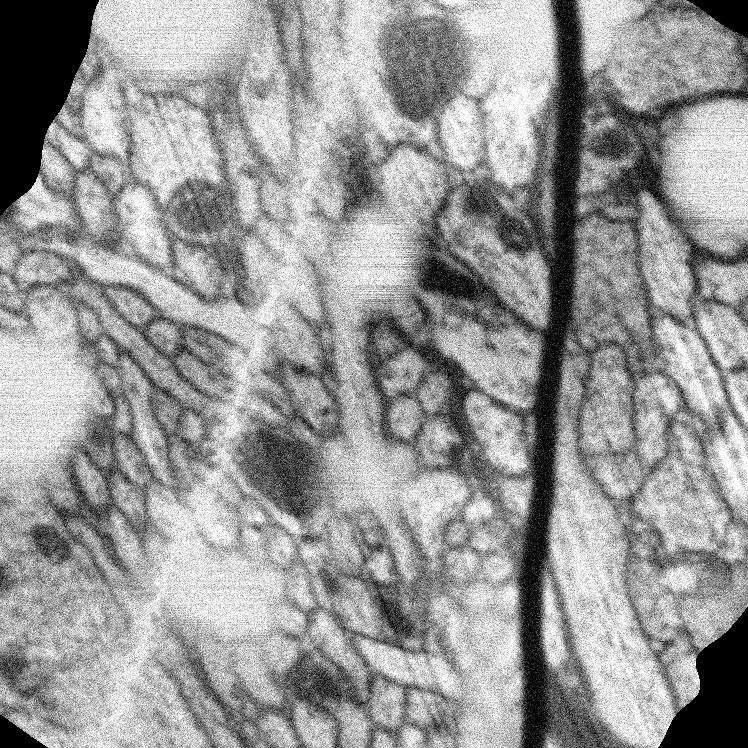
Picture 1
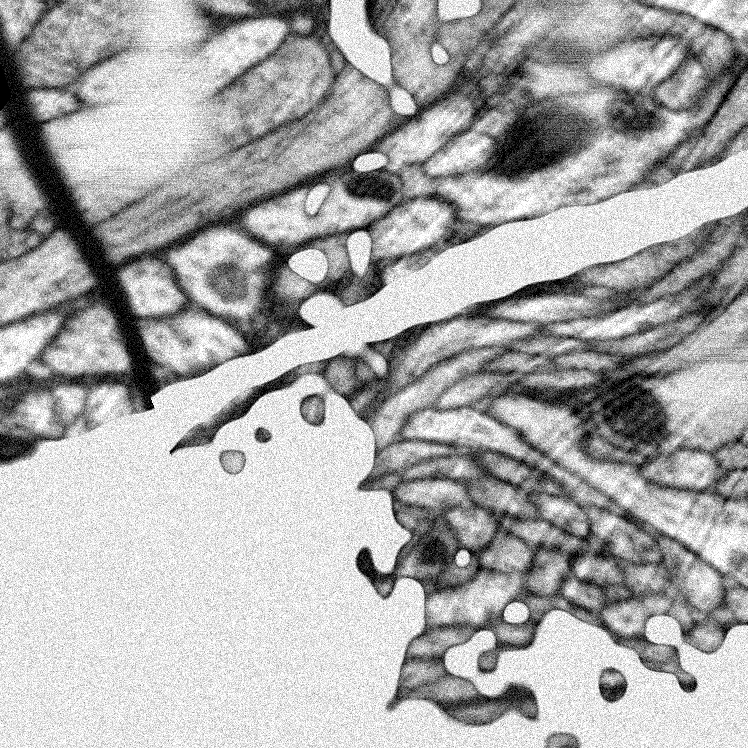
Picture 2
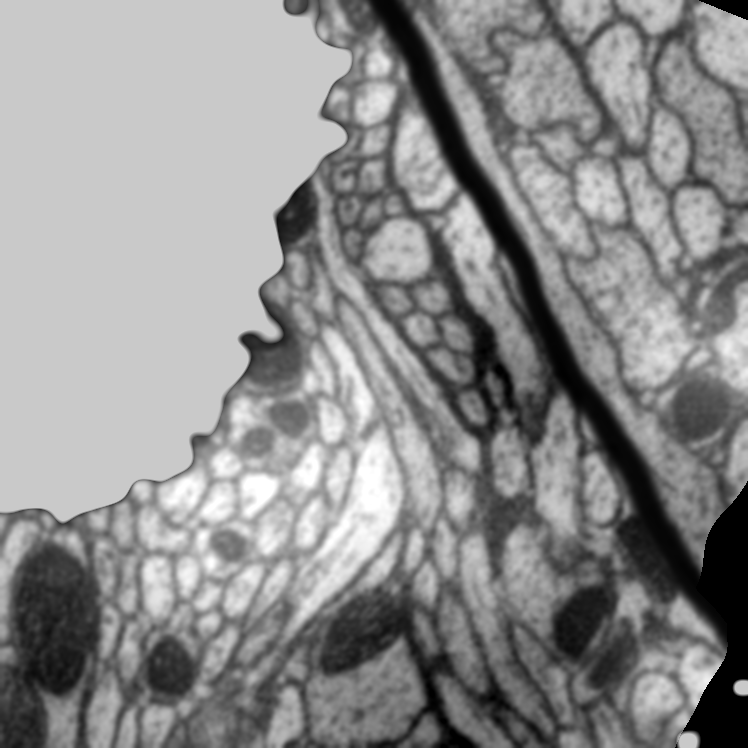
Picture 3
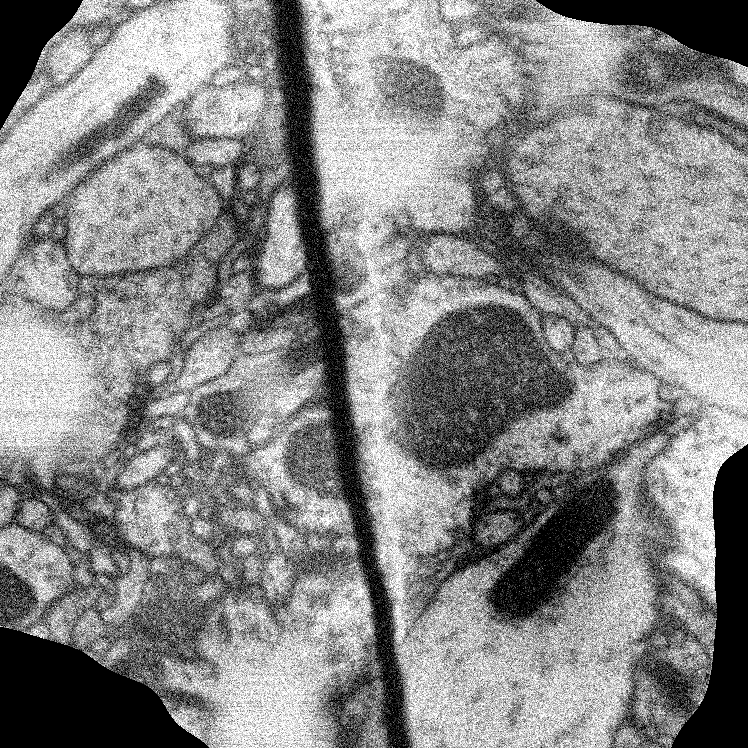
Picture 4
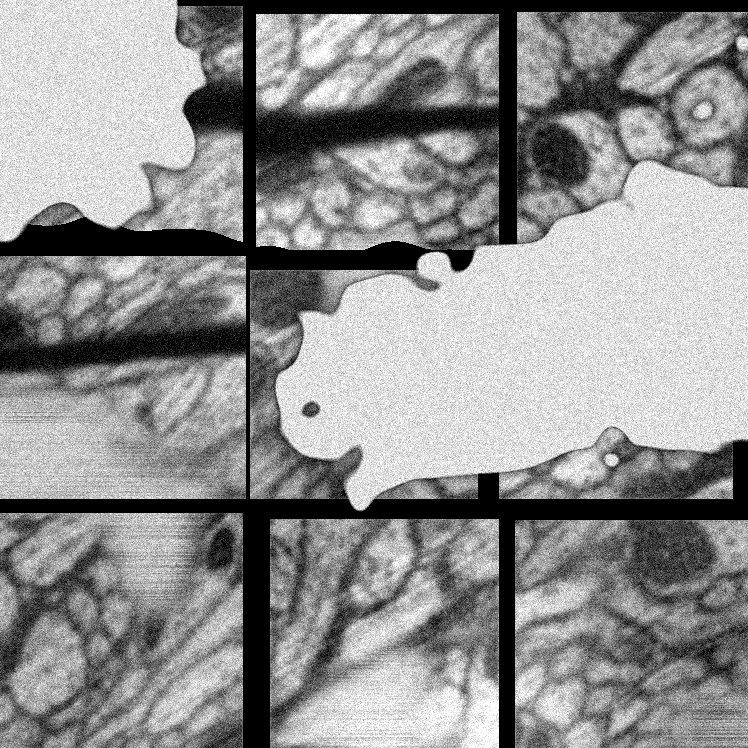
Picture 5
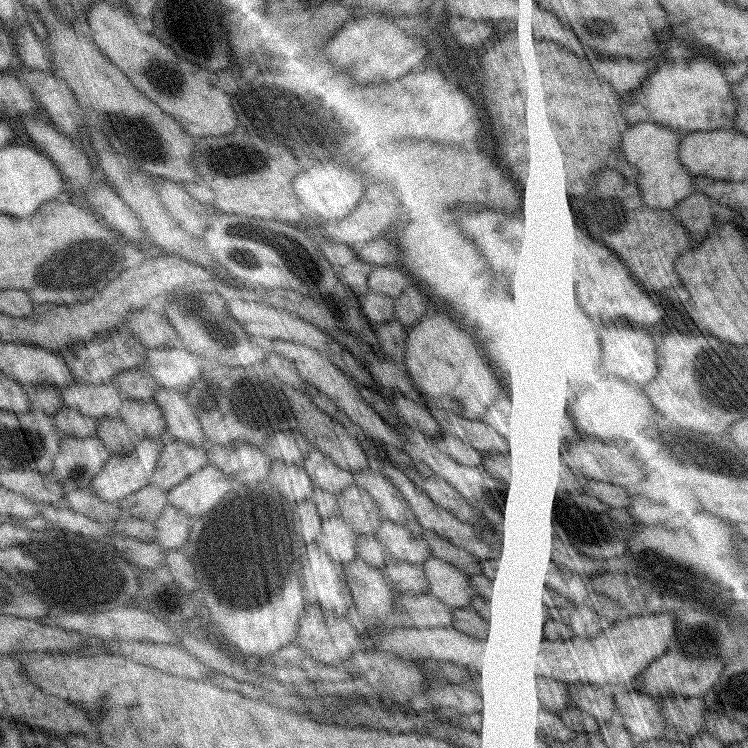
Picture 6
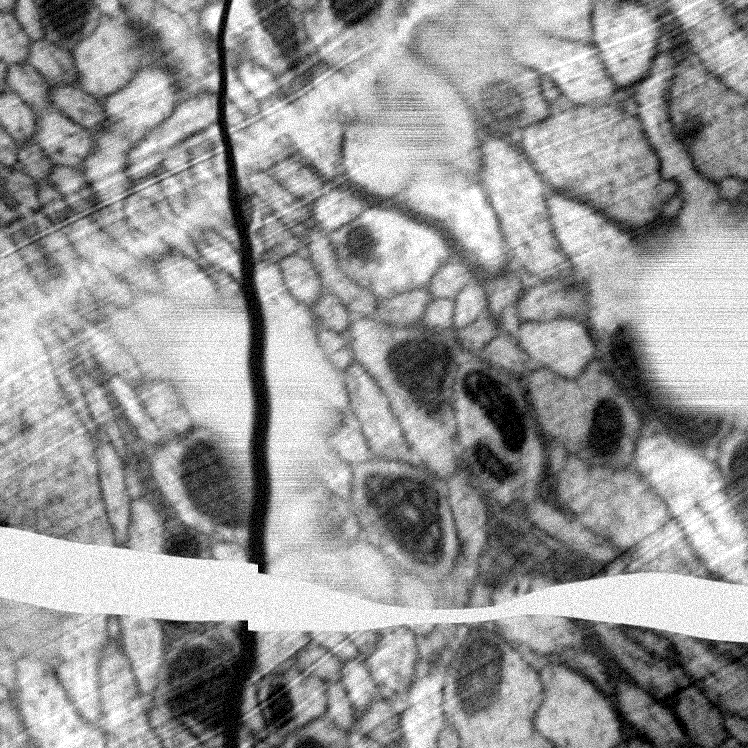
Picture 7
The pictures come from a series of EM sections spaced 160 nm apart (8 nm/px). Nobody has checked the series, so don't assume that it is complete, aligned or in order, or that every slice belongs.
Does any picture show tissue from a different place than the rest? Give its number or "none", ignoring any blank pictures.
4

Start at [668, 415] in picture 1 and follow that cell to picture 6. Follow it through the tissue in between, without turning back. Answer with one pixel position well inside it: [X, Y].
[664, 183]

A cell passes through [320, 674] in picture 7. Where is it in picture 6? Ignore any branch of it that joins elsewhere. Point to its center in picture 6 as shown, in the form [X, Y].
[119, 438]

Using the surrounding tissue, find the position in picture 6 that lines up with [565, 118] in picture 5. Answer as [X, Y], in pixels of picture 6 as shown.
[696, 348]

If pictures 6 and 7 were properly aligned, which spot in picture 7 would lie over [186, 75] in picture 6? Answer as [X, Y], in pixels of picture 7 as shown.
[714, 494]

